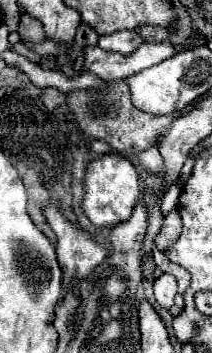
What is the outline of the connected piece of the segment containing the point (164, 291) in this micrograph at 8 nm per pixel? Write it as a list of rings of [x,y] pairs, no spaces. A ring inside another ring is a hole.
[[[163,273],[157,281],[155,281],[155,297],[159,301],[161,307],[171,307],[173,305],[173,297],[177,295],[177,281],[173,275]]]

